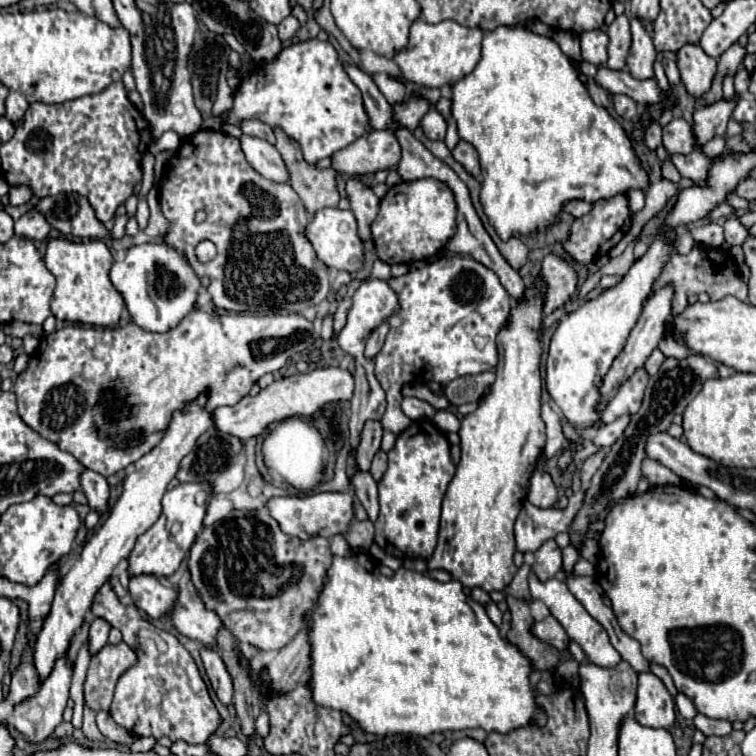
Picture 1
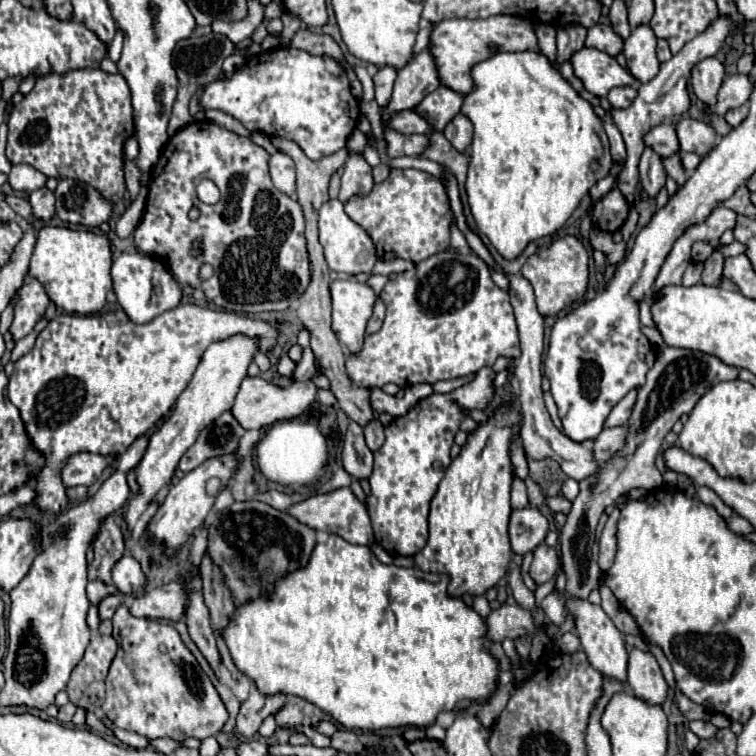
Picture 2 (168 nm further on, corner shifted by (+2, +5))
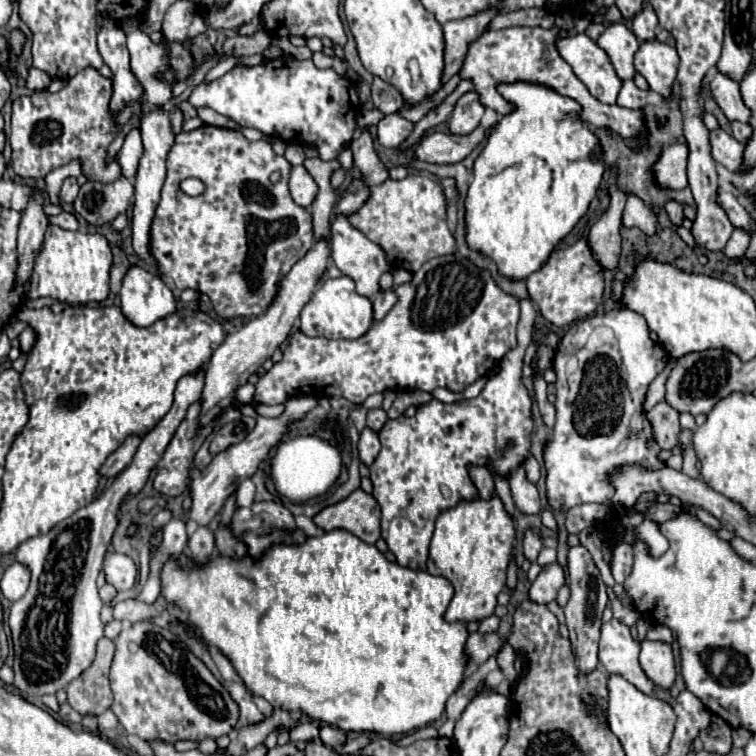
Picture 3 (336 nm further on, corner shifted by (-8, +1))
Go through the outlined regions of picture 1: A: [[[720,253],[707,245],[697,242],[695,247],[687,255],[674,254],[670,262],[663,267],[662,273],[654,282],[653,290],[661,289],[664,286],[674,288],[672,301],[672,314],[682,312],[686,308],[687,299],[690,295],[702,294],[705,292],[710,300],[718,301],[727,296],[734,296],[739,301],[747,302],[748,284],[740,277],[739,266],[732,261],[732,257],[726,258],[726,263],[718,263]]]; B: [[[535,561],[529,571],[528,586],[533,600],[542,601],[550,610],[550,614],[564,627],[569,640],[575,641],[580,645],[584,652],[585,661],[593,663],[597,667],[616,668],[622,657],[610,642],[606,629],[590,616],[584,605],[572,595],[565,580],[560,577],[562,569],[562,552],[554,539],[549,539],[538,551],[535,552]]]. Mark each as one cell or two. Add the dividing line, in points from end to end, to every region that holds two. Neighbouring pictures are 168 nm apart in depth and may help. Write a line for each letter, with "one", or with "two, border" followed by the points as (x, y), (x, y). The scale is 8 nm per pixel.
A: one
B: two, border (531, 569), (543, 581), (554, 576), (559, 577)

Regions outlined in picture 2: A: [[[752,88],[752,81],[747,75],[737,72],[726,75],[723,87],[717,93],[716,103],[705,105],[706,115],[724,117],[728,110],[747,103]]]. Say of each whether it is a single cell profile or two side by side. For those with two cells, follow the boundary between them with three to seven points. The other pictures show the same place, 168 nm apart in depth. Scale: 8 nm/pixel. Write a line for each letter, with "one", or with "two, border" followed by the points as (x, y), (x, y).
A: one

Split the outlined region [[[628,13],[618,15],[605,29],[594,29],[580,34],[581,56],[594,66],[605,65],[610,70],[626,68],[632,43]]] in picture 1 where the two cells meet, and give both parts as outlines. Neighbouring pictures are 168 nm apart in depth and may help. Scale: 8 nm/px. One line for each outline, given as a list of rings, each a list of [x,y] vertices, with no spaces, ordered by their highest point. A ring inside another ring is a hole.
[[[628,13],[618,15],[610,26],[605,27],[608,38],[608,59],[606,67],[610,70],[626,68],[626,59],[632,43],[631,25]]]
[[[606,29],[585,31],[579,36],[581,56],[594,66],[606,65],[608,59],[609,38]]]

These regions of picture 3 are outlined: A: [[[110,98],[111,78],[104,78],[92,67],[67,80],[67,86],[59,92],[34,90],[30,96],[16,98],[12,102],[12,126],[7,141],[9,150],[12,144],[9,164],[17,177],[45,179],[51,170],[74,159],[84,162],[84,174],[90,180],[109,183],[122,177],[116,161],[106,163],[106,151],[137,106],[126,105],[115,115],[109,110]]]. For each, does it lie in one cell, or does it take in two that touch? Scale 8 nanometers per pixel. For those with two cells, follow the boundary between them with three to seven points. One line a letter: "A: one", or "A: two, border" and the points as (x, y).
A: one

